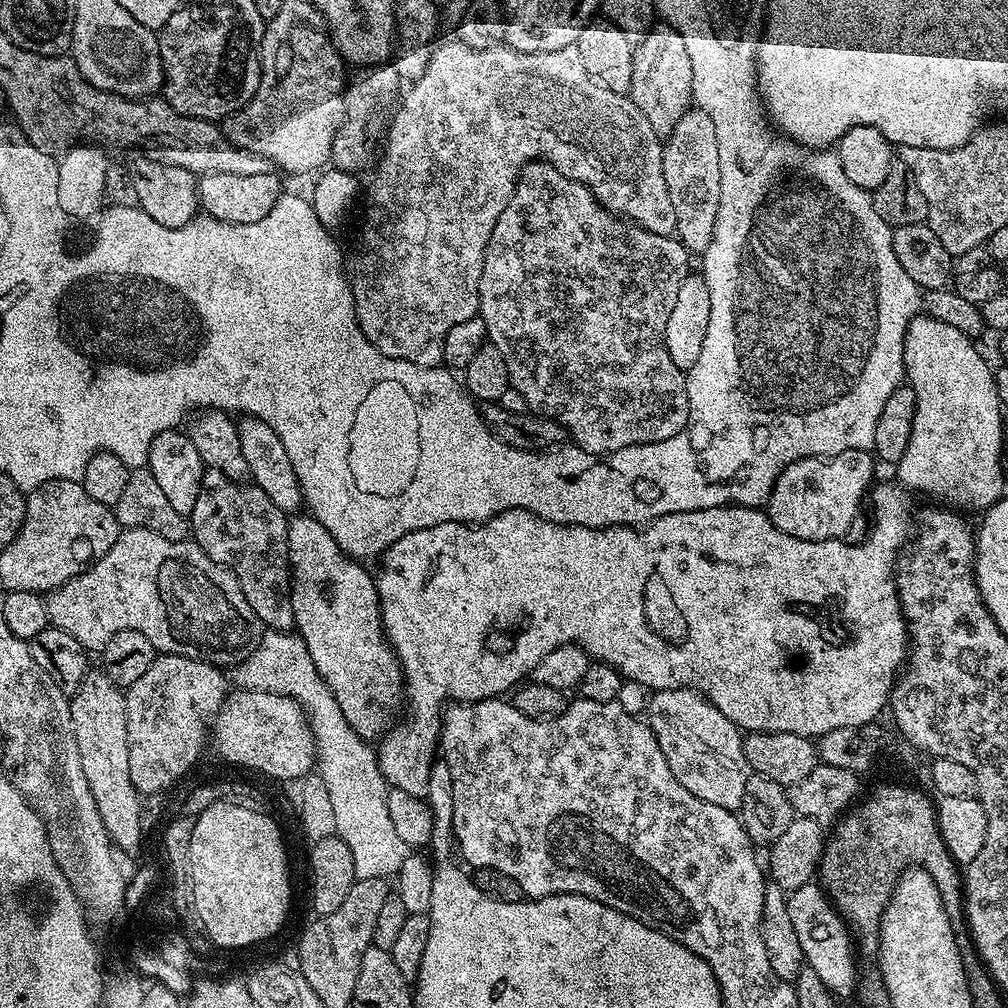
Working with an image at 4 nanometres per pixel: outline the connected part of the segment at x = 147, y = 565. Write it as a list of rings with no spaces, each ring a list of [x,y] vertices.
[[[124,528],[120,537],[100,560],[82,574],[56,589],[47,597],[51,627],[74,634],[89,653],[99,653],[122,630],[138,630],[146,634],[157,653],[204,660],[217,666],[235,666],[256,649],[262,635],[260,620],[250,610],[250,602],[242,594],[242,586],[230,570],[214,562],[196,545],[195,540],[171,540],[154,534],[154,530]]]

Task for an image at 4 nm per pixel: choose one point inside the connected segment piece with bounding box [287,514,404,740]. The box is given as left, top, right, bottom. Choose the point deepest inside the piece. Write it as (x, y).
(336, 606)

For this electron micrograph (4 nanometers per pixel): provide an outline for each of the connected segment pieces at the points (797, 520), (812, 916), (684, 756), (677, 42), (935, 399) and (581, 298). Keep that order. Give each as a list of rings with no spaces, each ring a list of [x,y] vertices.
[[[842,450],[842,454],[833,456],[811,456],[802,458],[782,470],[774,482],[772,492],[766,501],[766,511],[772,525],[782,534],[790,534],[799,540],[839,540],[847,537],[856,515],[860,512],[860,503],[865,503],[873,487],[872,464],[874,456],[871,451]]]
[[[813,882],[794,890],[788,896],[788,909],[794,930],[798,930],[798,942],[802,942],[807,967],[822,978],[833,997],[848,996],[851,992],[853,995],[858,984],[858,960],[854,955],[854,945],[843,920],[833,908],[831,900],[825,896],[824,889]]]
[[[691,688],[653,691],[649,696],[646,723],[652,727],[654,738],[658,738],[674,778],[702,802],[736,812],[742,806],[742,793],[750,775],[741,729],[718,706]]]
[[[652,26],[639,37],[632,49],[634,70],[630,73],[630,90],[634,106],[646,114],[646,122],[661,138],[666,138],[678,126],[682,114],[686,114],[693,103],[692,83],[694,73],[690,71],[690,57],[682,43],[682,34],[667,26]]]
[[[917,314],[909,320],[908,329],[904,335],[904,375],[907,387],[914,390],[916,409],[914,410],[906,454],[902,454],[902,458],[894,466],[894,472],[896,472],[897,476],[895,476],[895,479],[909,493],[915,494],[915,492],[921,492],[922,495],[929,496],[932,499],[929,501],[939,502],[949,509],[959,510],[964,514],[969,514],[968,512],[983,514],[989,508],[993,508],[999,502],[1000,497],[1005,495],[1006,492],[1006,488],[1004,488],[1004,416],[1000,413],[1002,405],[996,393],[996,377],[993,365],[988,365],[984,361],[983,354],[972,344],[975,344],[973,337],[962,334],[962,330],[954,330],[954,326],[946,326],[946,322],[938,322],[933,316]]]
[[[531,160],[521,170],[514,194],[506,210],[502,210],[494,226],[494,234],[490,234],[478,286],[478,314],[484,320],[487,343],[493,344],[498,354],[506,358],[508,383],[518,390],[518,394],[522,394],[522,398],[526,398],[528,412],[558,422],[571,439],[572,436],[576,439],[573,440],[575,447],[589,452],[591,456],[606,456],[609,452],[639,444],[657,444],[666,438],[674,438],[674,434],[683,430],[688,424],[688,378],[685,369],[674,366],[674,358],[670,358],[670,350],[666,350],[666,322],[670,322],[670,310],[674,310],[682,278],[690,275],[688,259],[690,253],[679,239],[636,227],[603,208],[589,188],[574,182],[569,176],[563,176],[547,160]]]

